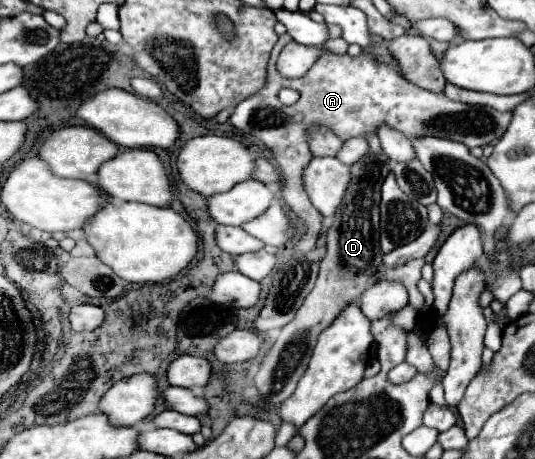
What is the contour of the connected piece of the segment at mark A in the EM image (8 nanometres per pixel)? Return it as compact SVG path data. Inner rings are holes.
M288 33L279 36L277 45L273 47L270 55L265 87L259 89L259 93L253 93L249 99L243 99L235 107L229 121L235 129L257 137L259 141L265 143L265 147L273 151L285 179L283 201L293 211L295 223L301 231L299 241L295 245L297 255L311 251L321 233L321 215L311 205L301 181L303 165L311 161L311 151L307 143L309 127L325 125L345 141L353 135L363 137L365 133L375 133L379 125L387 123L389 127L405 133L407 137L435 135L435 137L445 137L445 139L465 143L467 147L477 147L477 145L483 147L493 143L495 139L499 141L499 137L505 133L511 121L511 113L499 113L483 105L449 101L445 93L431 93L427 89L419 89L417 85L403 81L403 77L397 71L385 65L377 65L373 57L369 57L369 53L365 51L359 57L327 53L311 67L311 73L307 73L307 77L301 79L279 77L275 69L275 59L289 41L293 40ZM283 87L297 89L301 93L301 99L291 107L281 105L277 93Z

